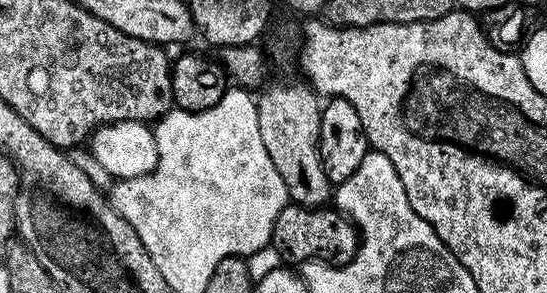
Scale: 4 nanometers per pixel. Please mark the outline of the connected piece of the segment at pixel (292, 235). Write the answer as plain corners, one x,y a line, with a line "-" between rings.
290,202
283,213
275,217
272,250
277,250
287,262
294,265
316,261
341,267
353,260
358,246
359,232
356,223
332,206
303,207
299,203

